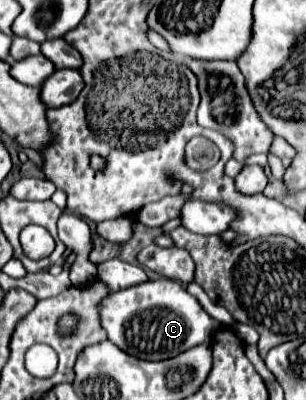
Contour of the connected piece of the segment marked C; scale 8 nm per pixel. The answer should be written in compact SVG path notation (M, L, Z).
M147 280L143 284L119 290L119 292L111 292L107 294L101 302L99 302L99 320L101 320L101 328L107 332L107 338L119 346L123 352L141 358L141 360L167 360L167 358L175 358L177 354L199 346L203 342L211 342L213 334L219 330L219 322L213 320L197 302L197 298L193 298L179 282L175 280Z

